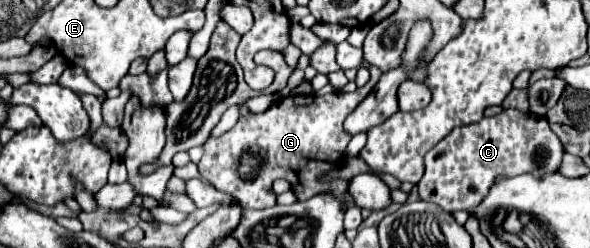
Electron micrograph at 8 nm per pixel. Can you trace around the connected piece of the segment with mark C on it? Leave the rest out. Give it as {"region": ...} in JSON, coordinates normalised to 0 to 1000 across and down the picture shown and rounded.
{"region":[[[854,440],[837,472],[769,520],[759,552],[736,585],[736,601],[722,617],[722,698],[705,754],[712,802],[732,810],[759,859],[800,859],[847,714],[871,714],[885,698],[922,714],[942,698],[953,657],[953,625],[953,577],[936,536],[925,472],[878,440]]]}

